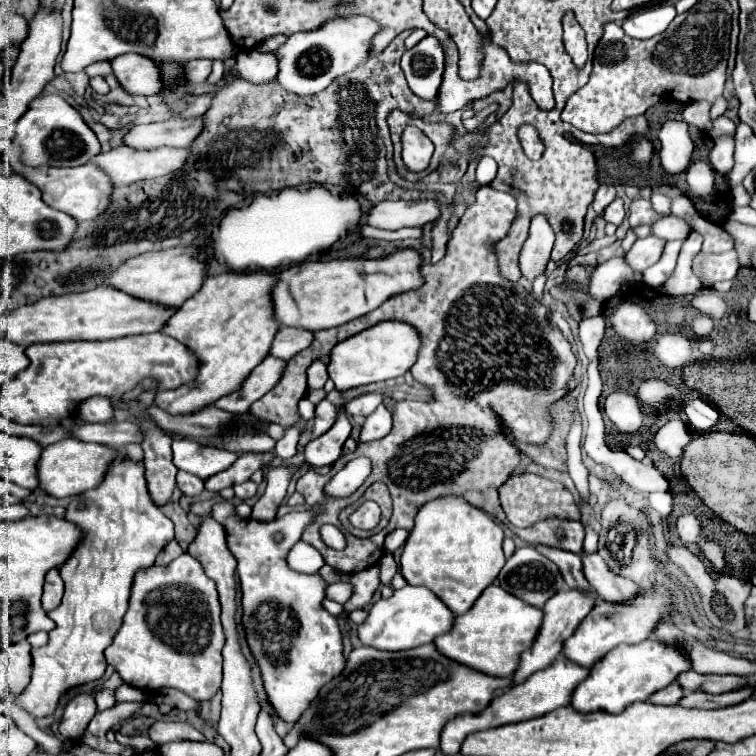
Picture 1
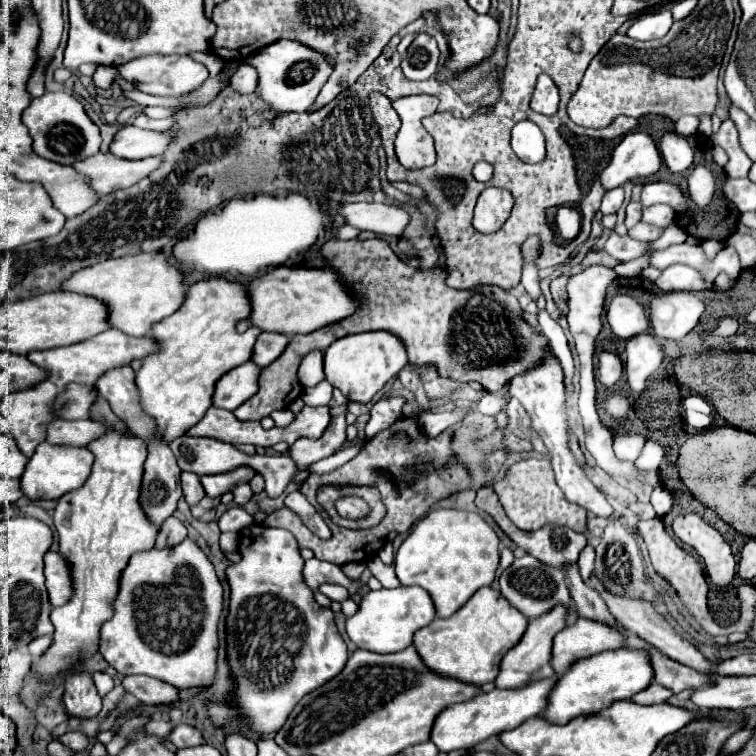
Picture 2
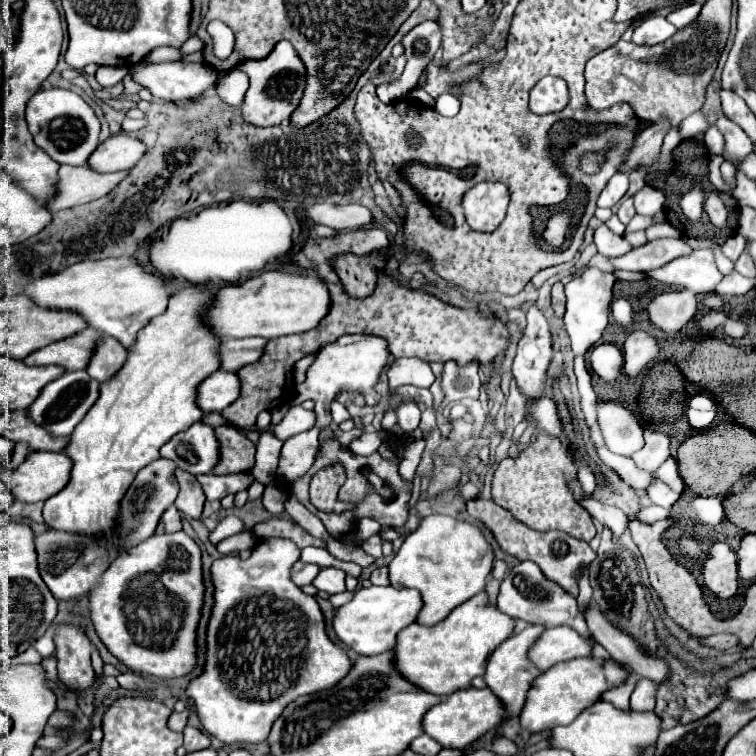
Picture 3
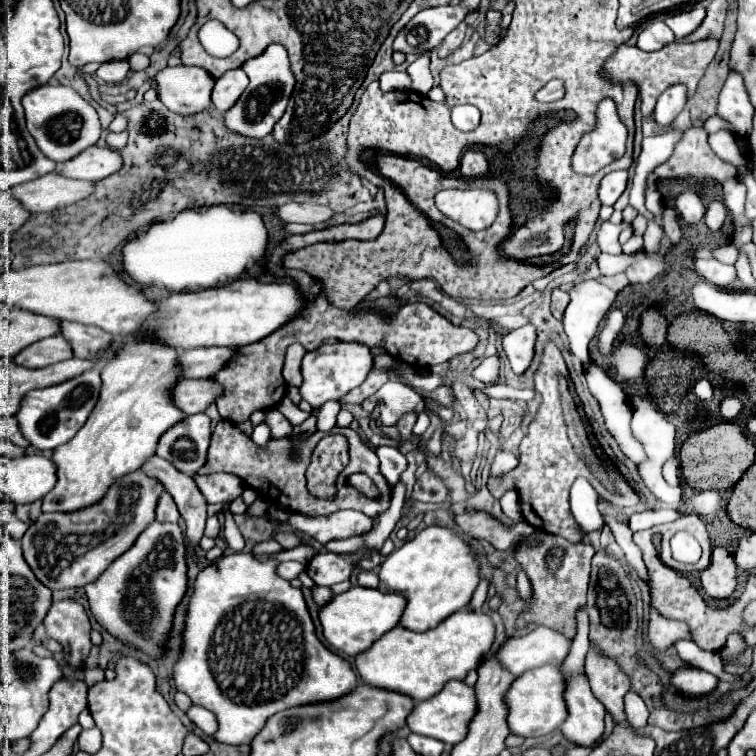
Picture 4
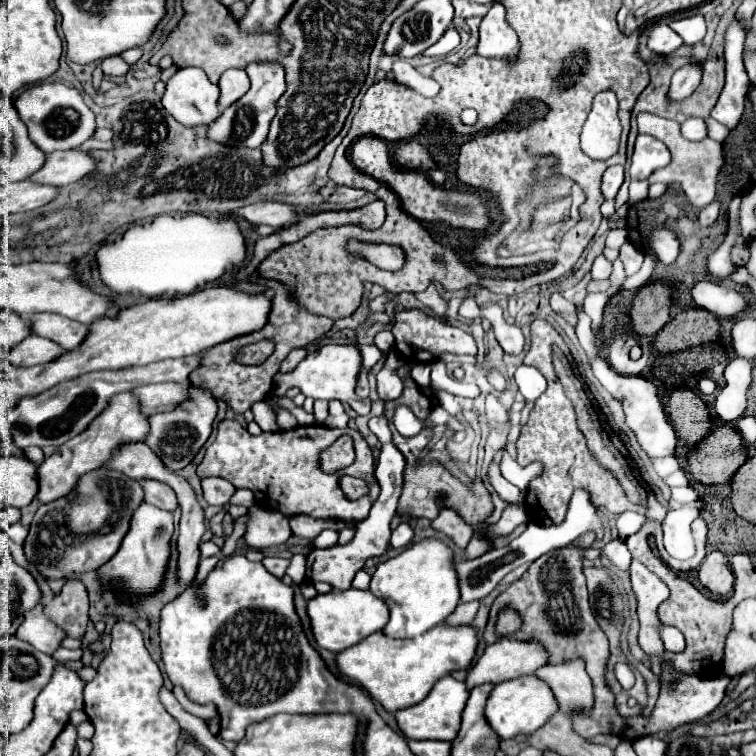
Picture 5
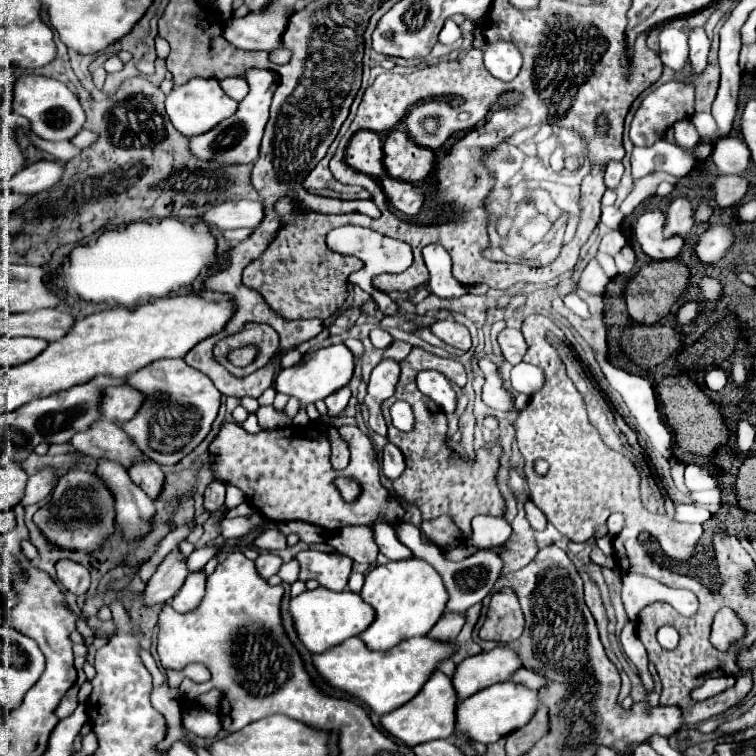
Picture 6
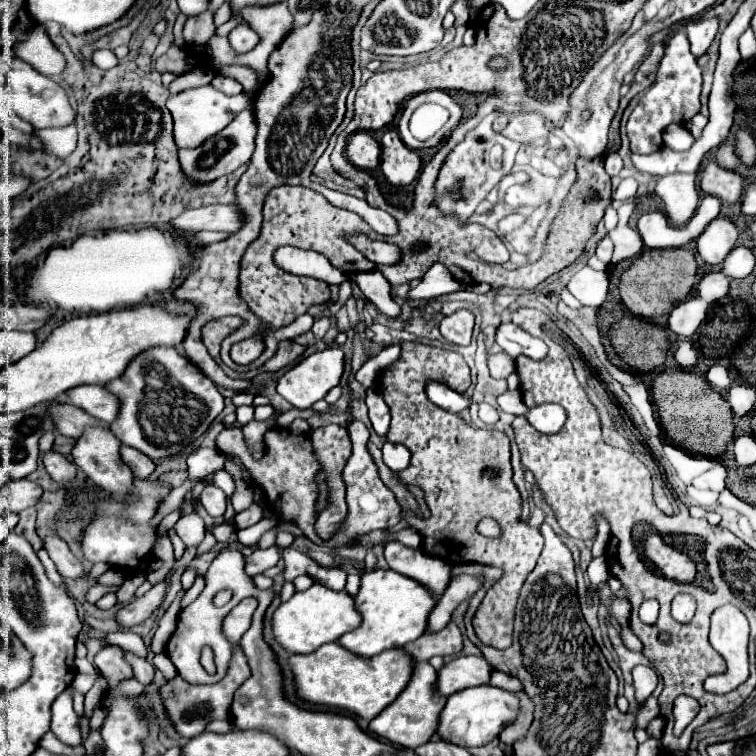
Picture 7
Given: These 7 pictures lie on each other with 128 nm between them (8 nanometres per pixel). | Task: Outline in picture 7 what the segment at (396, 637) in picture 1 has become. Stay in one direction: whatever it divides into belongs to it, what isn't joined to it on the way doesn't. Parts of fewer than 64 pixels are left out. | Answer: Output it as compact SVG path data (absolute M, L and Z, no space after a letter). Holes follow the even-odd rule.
M314 582L308 590L296 592L288 602L282 602L272 616L272 632L276 642L290 654L310 654L318 646L338 640L342 634L354 630L360 624L360 614L354 608L350 594L330 590Z

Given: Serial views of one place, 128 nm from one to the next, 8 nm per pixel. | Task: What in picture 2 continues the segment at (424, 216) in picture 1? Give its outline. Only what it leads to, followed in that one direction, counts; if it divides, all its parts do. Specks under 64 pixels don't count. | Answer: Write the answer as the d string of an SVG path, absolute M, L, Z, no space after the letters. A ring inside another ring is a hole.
M376 202L340 204L338 216L342 216L346 224L358 230L368 230L386 236L400 236L404 226L408 224L408 212L396 204L376 204Z

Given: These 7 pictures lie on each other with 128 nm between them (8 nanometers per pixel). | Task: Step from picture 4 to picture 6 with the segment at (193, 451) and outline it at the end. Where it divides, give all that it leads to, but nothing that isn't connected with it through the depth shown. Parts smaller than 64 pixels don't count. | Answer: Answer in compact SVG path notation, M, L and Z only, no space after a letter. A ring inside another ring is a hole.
M182 358L154 360L150 366L144 366L128 376L126 384L140 390L144 402L136 416L124 422L122 428L128 432L128 436L132 436L132 440L136 440L136 448L140 448L140 452L160 466L174 466L178 460L190 454L210 432L220 408L222 396L216 392L212 380L208 380L208 376L202 372L196 372L196 368L188 366Z

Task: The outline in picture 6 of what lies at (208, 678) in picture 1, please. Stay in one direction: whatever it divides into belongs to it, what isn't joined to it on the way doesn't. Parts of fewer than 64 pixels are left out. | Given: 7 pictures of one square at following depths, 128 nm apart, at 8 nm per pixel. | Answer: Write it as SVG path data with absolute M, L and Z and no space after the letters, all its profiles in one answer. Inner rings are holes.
M96 460L96 476L100 476L114 494L116 520L124 528L124 534L130 538L146 534L156 512L146 492L130 480L128 472L124 472L120 464L108 464L108 460Z

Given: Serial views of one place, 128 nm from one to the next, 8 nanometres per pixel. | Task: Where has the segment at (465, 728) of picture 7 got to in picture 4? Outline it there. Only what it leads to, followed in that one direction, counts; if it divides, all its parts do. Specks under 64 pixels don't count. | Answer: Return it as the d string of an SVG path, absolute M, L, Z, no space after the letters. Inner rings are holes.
M540 666L518 676L506 692L510 732L528 738L528 736L546 736L552 730L556 730L566 718L566 704L562 694L564 694L564 678L558 672L558 666Z

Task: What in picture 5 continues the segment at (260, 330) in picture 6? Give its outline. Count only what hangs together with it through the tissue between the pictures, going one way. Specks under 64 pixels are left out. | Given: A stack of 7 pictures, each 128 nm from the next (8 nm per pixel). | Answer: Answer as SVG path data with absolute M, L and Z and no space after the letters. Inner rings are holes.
M260 340L256 344L248 344L240 348L240 352L236 352L236 360L240 360L240 364L256 366L256 364L262 364L272 352L274 352L272 340Z

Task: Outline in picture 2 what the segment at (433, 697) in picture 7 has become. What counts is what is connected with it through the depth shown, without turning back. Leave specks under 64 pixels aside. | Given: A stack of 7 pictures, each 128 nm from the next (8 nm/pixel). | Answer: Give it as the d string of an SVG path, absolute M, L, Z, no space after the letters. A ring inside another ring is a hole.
M548 678L548 680L532 682L520 690L494 688L492 692L478 692L474 700L452 704L436 716L430 740L438 746L440 752L446 752L446 754L452 750L474 748L478 742L486 740L488 736L512 730L512 728L520 726L524 720L538 716L546 706L546 698L548 698L548 692L552 690L554 682L556 682L556 678Z

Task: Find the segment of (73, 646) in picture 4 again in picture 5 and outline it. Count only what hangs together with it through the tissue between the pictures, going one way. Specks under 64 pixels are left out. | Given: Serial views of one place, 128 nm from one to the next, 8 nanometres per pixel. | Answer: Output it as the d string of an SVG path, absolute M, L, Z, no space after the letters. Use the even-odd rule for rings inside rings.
M68 578L62 592L46 604L46 614L60 624L68 636L82 638L88 622L88 592L84 582Z

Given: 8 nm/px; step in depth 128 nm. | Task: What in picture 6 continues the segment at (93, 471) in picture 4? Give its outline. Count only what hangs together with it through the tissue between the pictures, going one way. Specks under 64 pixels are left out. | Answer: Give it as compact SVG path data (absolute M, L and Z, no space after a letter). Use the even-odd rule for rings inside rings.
M42 470L34 476L28 478L26 482L26 488L24 488L24 496L22 496L22 506L30 506L30 504L36 504L36 502L42 502L54 488L54 476L50 470Z

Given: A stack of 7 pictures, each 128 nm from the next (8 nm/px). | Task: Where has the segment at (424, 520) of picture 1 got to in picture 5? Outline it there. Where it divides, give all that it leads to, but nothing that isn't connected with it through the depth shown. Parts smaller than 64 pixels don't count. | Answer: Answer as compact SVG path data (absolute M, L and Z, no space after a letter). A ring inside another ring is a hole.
M428 538L418 544L410 544L398 556L376 566L370 580L370 592L388 604L390 618L382 628L388 638L400 640L420 636L426 630L442 624L444 618L454 612L460 602L460 592L452 562L452 550L444 542Z

